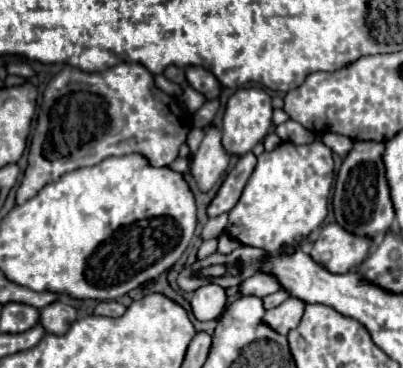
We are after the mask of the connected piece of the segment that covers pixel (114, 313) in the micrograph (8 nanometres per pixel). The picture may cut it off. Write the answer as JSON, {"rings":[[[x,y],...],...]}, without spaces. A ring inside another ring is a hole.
{"rings":[[[102,301],[96,305],[94,315],[106,315],[106,317],[120,317],[126,311],[126,307],[118,301]]]}

